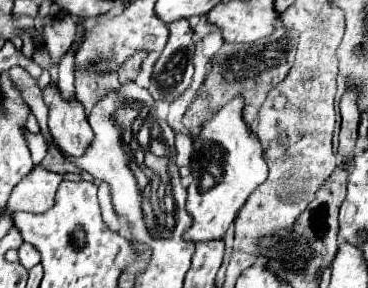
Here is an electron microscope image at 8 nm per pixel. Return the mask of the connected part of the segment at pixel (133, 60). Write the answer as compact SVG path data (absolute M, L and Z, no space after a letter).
M138 52L130 58L126 58L124 66L118 70L118 76L120 76L120 82L128 82L128 80L134 80L136 74L138 74L138 68L142 64L142 60L146 58L146 52Z

